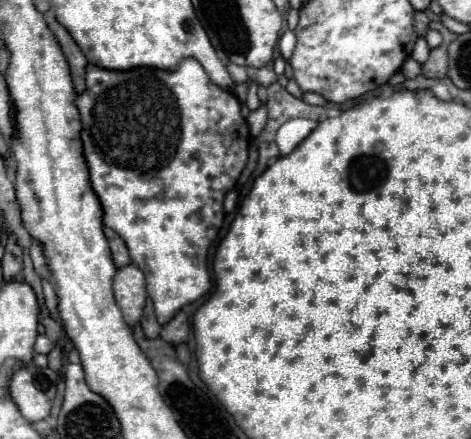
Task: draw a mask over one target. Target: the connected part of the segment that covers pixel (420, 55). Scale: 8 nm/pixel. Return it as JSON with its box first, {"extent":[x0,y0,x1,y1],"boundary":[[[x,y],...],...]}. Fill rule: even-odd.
{"extent":[410,38,430,64],"boundary":[[[418,38],[418,40],[416,40],[416,46],[414,46],[414,50],[412,50],[410,56],[422,64],[422,62],[428,58],[428,54],[430,54],[430,48],[428,48],[428,44],[426,44],[426,38]]]}

